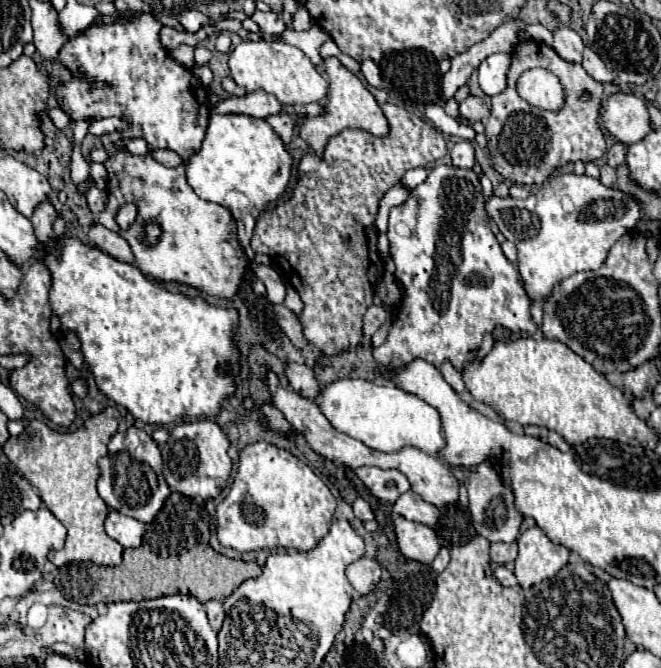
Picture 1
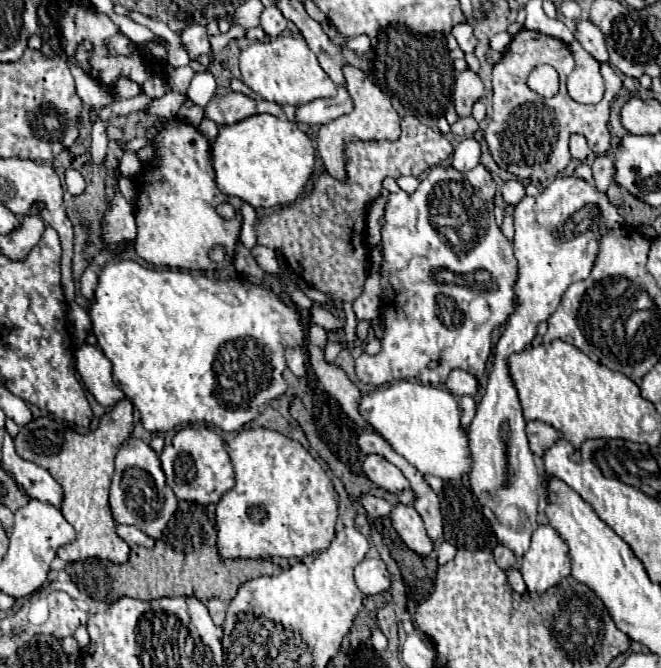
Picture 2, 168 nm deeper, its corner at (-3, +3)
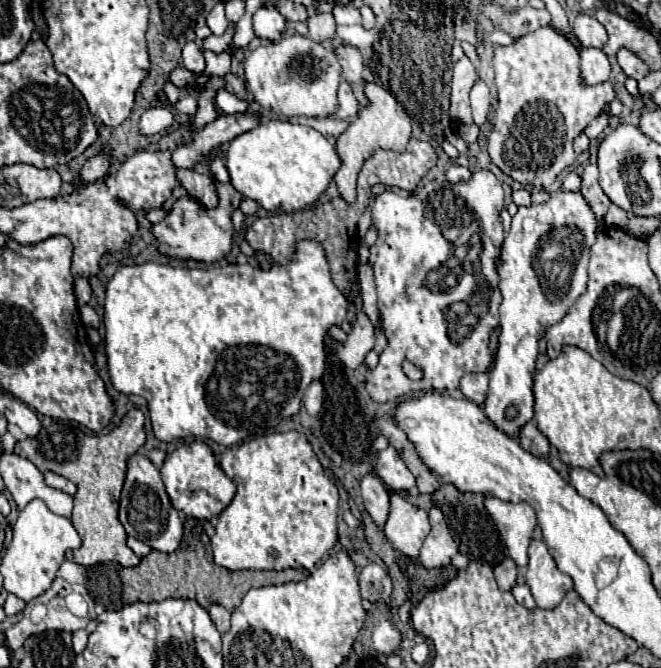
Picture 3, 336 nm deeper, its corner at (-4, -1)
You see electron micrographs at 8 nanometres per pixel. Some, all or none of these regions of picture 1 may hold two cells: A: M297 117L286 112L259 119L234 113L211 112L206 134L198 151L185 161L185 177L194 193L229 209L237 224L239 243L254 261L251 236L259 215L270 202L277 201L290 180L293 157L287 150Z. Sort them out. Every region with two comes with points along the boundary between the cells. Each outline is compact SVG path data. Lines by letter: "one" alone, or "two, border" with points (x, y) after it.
A: two, border (264, 120), (275, 133), (287, 147)

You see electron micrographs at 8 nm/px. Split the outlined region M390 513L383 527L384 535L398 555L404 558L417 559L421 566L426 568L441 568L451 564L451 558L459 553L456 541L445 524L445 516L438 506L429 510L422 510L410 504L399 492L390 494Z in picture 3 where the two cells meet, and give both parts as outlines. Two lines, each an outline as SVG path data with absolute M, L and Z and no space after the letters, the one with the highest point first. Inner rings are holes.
M399 492L390 494L390 503L384 535L398 555L418 559L424 539L431 532L427 511L410 504Z
M432 506L427 510L427 515L431 532L424 539L417 561L426 568L441 568L451 564L451 558L459 553L459 549L440 508Z

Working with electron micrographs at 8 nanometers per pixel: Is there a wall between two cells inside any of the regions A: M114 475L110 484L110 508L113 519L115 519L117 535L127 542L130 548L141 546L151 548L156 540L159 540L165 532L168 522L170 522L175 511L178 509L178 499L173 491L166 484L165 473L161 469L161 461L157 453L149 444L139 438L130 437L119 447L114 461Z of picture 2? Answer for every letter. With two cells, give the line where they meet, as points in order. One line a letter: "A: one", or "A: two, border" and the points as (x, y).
A: two, border (118, 525), (120, 523), (134, 525), (155, 540)

